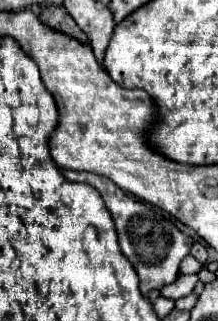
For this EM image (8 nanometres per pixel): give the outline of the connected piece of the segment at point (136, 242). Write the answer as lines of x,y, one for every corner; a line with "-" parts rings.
61,169
61,173
69,181
89,183
91,187
95,187
101,193
101,197
115,221
121,251
131,261
133,269
139,275
139,285
141,285
143,295
147,295
151,289
163,289
165,285
173,283
179,277
179,263
183,261
185,255
189,255
193,239
189,235
185,235
183,231
179,231
177,225
163,211
151,207
145,201
139,201
137,197
133,197
129,193
123,193
107,177
101,177
95,173
85,173
85,171
69,171
69,169

